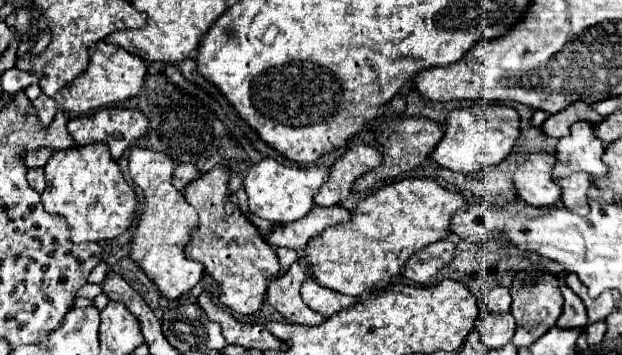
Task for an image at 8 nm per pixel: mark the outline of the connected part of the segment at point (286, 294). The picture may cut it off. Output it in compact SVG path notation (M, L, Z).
M299 259L289 267L289 271L273 279L267 287L267 301L273 305L275 311L279 311L287 321L299 323L299 325L319 325L323 321L321 313L309 311L309 307L303 305L303 299L299 295L301 283L305 281L305 261Z

